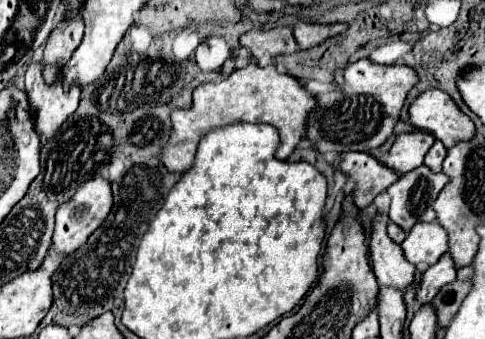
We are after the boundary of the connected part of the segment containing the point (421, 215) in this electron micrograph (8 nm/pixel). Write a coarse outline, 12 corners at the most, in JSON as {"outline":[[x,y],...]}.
{"outline":[[425,165],[387,189],[389,219],[403,231],[435,221],[433,203],[449,177]]}

